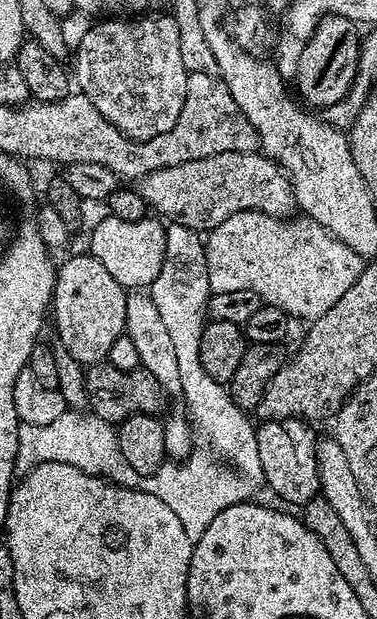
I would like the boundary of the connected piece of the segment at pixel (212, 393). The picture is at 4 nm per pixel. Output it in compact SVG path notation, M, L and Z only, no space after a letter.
M175 337L174 354L177 355L181 391L199 440L187 461L164 463L156 473L140 477L129 463L125 463L125 455L121 455L114 424L96 417L91 411L68 411L61 419L53 419L53 423L20 424L16 470L26 471L41 463L69 463L69 467L101 477L112 485L126 485L128 489L157 495L157 499L181 519L181 527L185 527L185 535L189 535L191 542L199 541L201 535L205 535L205 527L209 527L225 507L250 502L254 498L251 496L265 485L261 455L257 455L256 426L251 425L247 418L250 416L231 401L228 386L213 379L213 375L201 367L200 353L201 341L195 341L195 337Z

